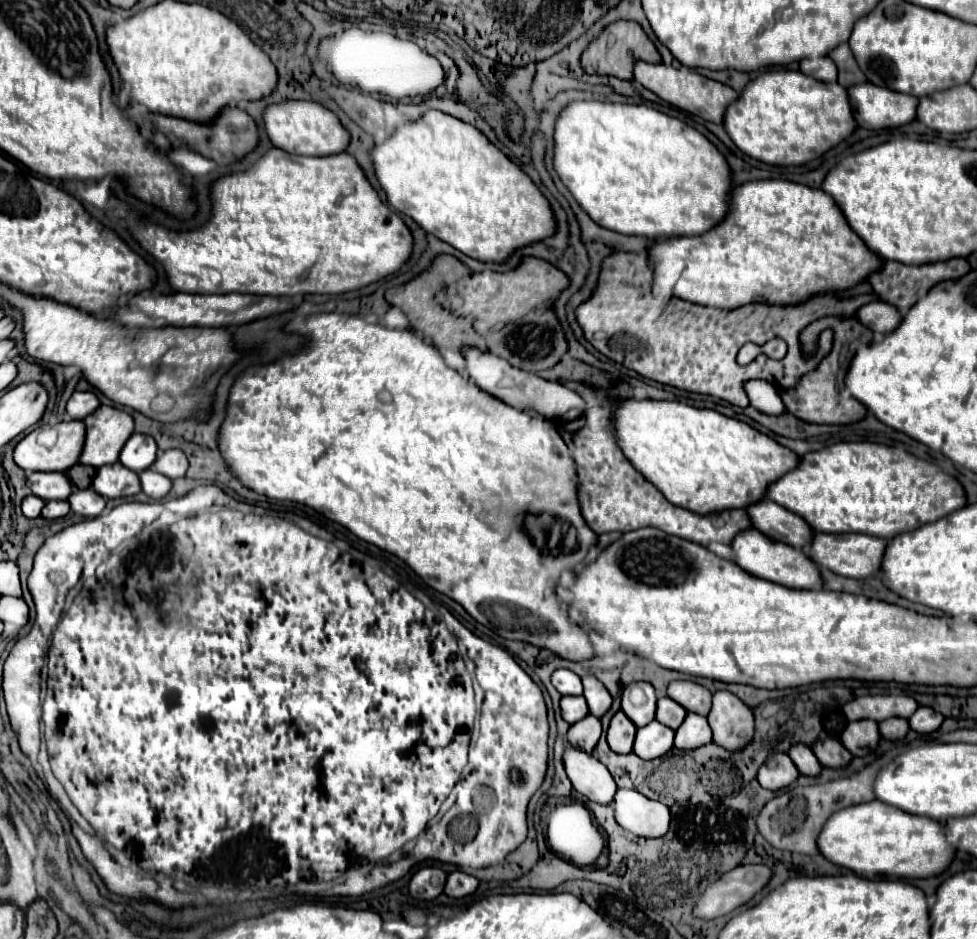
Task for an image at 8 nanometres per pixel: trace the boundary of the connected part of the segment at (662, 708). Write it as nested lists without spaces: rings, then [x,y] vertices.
[[[661,697],[657,701],[657,717],[655,719],[661,721],[663,725],[667,725],[671,729],[677,729],[683,723],[685,715],[687,715],[687,711],[679,703],[675,703],[673,699]]]

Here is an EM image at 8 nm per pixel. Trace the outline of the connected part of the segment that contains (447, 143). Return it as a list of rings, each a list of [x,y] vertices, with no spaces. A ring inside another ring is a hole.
[[[429,109],[423,113],[423,119],[397,125],[383,143],[371,147],[369,157],[375,177],[385,189],[387,201],[393,209],[411,217],[425,233],[435,235],[477,261],[505,261],[511,249],[529,245],[531,241],[541,241],[553,233],[551,207],[535,183],[515,163],[511,163],[507,155],[489,143],[479,129],[443,111]],[[465,211],[487,211],[487,217],[473,219],[473,215],[465,215]]]

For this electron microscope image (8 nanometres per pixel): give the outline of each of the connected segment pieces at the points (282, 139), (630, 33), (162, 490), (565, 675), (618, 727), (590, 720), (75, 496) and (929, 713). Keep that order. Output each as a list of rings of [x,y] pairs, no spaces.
[[[313,101],[271,103],[263,109],[263,123],[265,123],[265,133],[273,143],[273,147],[279,147],[293,155],[325,157],[331,153],[345,151],[349,143],[349,133],[343,129],[339,119],[329,109]]]
[[[615,21],[607,25],[587,47],[585,53],[581,53],[581,69],[585,73],[597,73],[597,75],[613,75],[619,79],[631,79],[633,61],[643,59],[647,63],[661,63],[661,57],[655,49],[655,45],[649,41],[645,31],[635,21]]]
[[[145,469],[143,473],[139,473],[139,479],[141,479],[141,491],[151,499],[163,499],[171,489],[171,481],[153,469]]]
[[[557,669],[557,671],[553,671],[551,683],[553,683],[553,687],[555,687],[561,695],[581,695],[581,693],[583,693],[579,675],[575,675],[575,673],[569,671],[569,669]]]
[[[617,711],[611,719],[609,731],[607,731],[607,743],[615,753],[631,753],[633,751],[633,739],[635,739],[637,727],[623,715],[623,711]]]
[[[587,715],[579,723],[573,723],[569,727],[569,743],[577,749],[583,749],[585,753],[591,753],[601,737],[601,721],[593,715]]]
[[[91,487],[83,491],[75,489],[67,501],[71,505],[71,511],[81,517],[97,517],[105,509],[105,499],[97,495]]]
[[[919,707],[909,717],[909,725],[917,733],[933,733],[935,729],[939,729],[941,723],[943,723],[943,715],[937,713],[937,711],[933,711],[931,707]]]

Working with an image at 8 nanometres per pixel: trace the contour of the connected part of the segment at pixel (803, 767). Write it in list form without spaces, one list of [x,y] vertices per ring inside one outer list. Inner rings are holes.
[[[793,743],[793,747],[789,749],[789,757],[803,775],[817,775],[821,771],[821,763],[813,755],[811,747],[805,747],[803,743]]]

